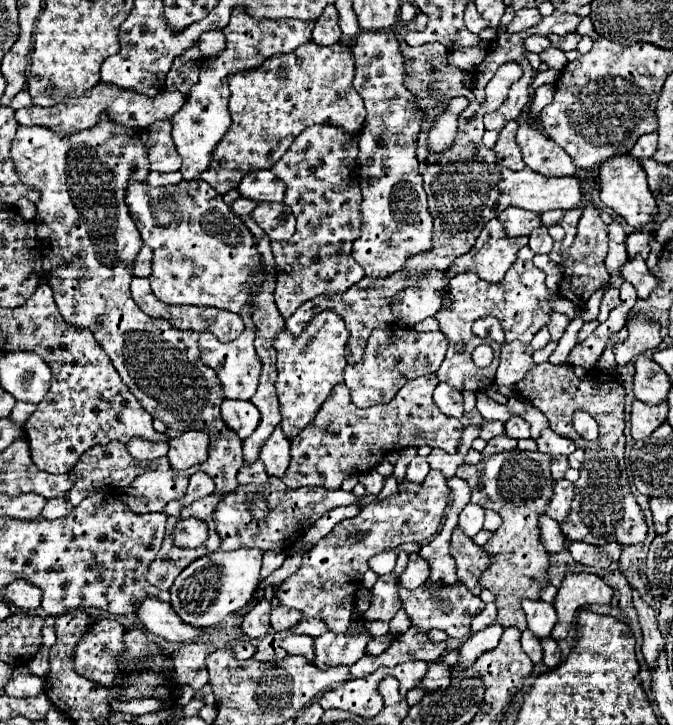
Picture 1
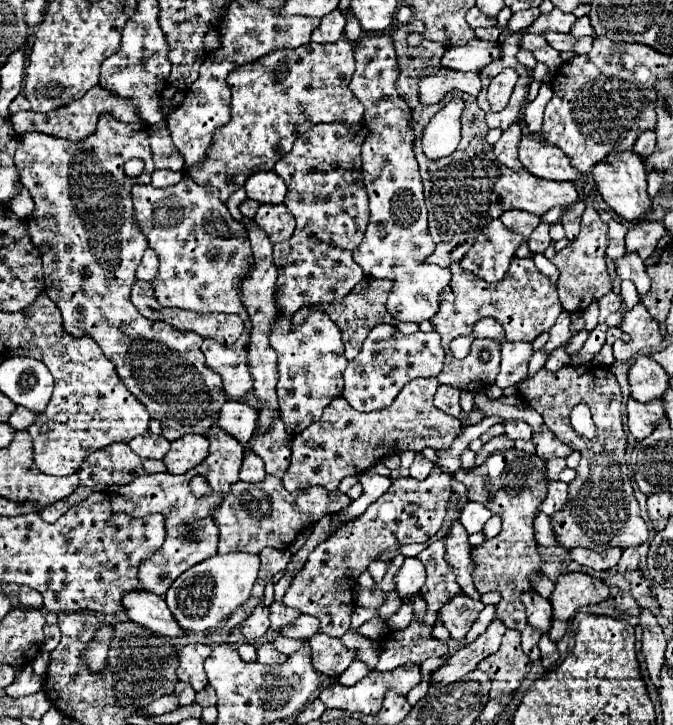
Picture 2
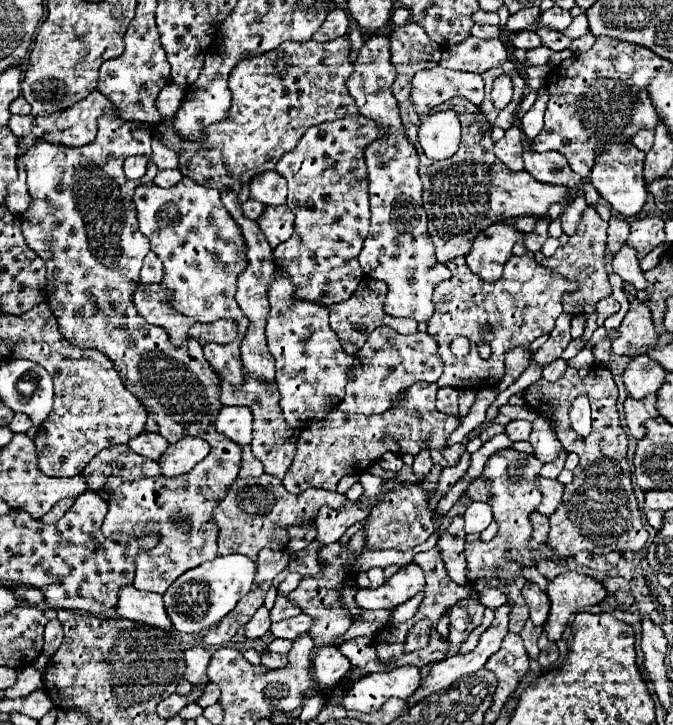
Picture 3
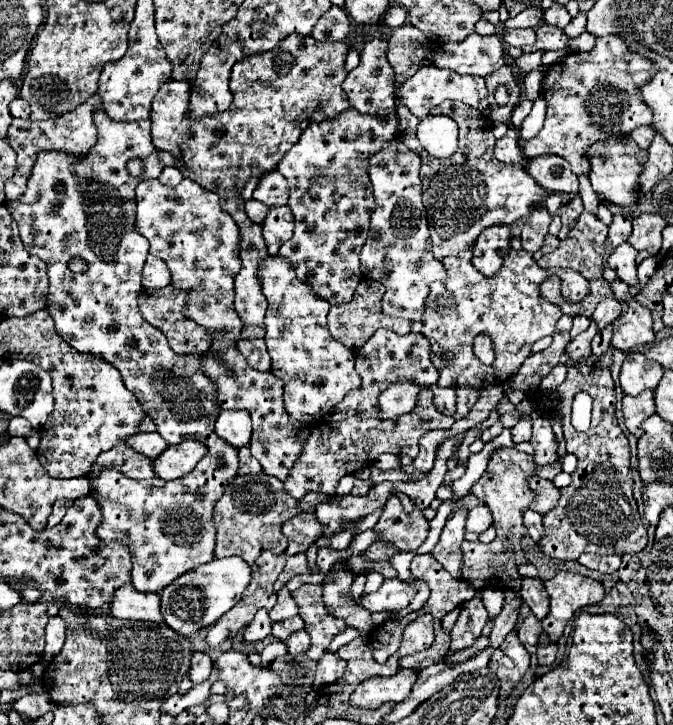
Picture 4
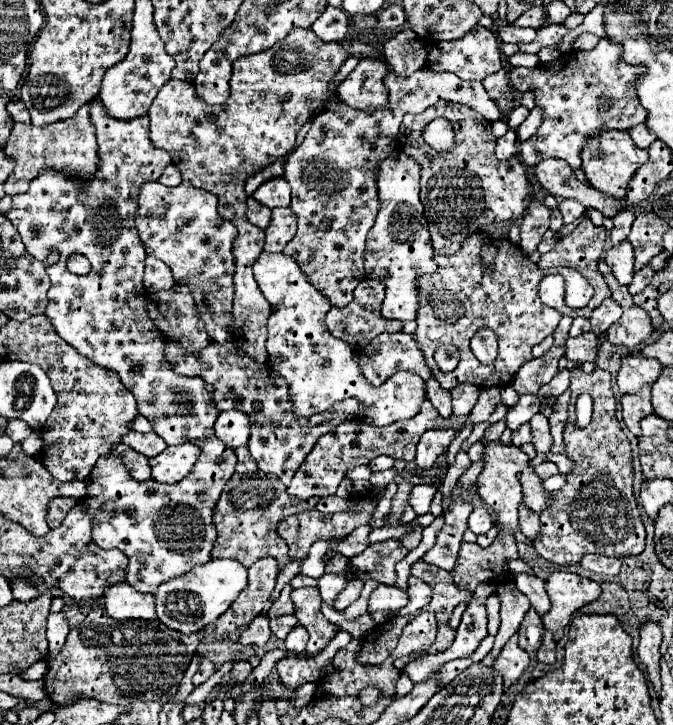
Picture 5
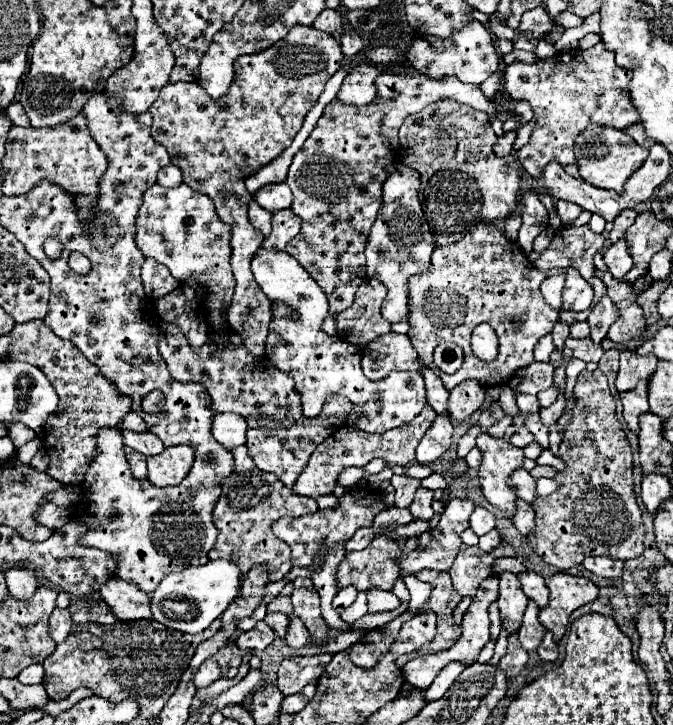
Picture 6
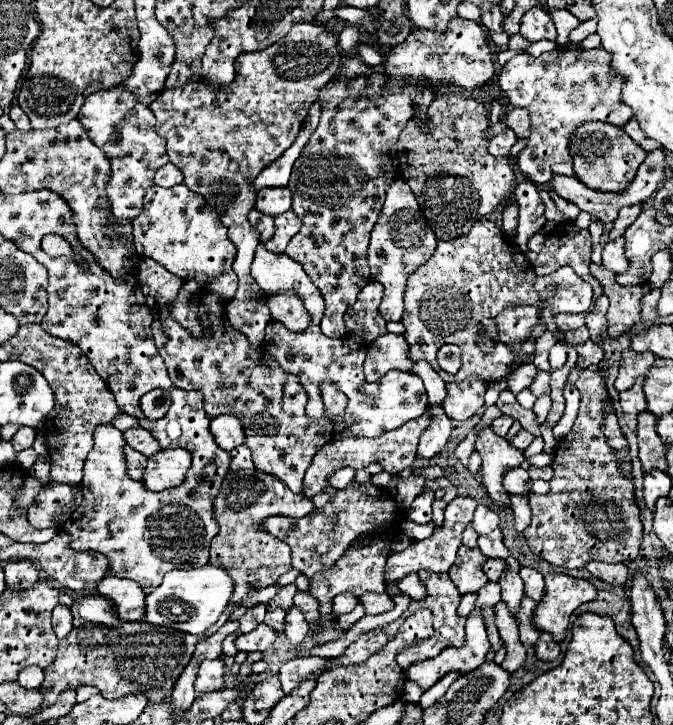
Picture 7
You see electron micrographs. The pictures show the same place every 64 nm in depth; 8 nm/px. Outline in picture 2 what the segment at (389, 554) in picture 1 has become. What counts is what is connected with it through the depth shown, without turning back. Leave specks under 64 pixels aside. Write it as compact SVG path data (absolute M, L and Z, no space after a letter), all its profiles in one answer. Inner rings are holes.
M374 558L374 560L372 560L372 564L368 566L368 572L372 574L372 578L374 578L376 582L380 582L380 580L384 578L386 568L388 568L390 564L392 564L390 560L380 560L380 558Z

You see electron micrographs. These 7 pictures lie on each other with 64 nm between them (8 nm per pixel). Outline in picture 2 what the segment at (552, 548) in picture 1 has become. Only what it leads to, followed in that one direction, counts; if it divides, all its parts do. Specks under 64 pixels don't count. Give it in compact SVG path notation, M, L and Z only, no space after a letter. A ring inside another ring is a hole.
M538 512L534 520L534 532L536 532L536 540L540 546L558 546L558 538L554 534L550 516Z

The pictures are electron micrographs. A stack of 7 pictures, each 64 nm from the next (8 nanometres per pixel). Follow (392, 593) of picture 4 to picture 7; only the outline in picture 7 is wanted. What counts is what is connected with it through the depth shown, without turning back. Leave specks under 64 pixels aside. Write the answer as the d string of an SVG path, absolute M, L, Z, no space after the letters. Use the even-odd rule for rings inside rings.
M366 592L364 596L360 596L360 602L364 604L366 614L382 614L382 612L388 612L388 610L392 610L396 606L394 598L388 596L386 592L384 594Z

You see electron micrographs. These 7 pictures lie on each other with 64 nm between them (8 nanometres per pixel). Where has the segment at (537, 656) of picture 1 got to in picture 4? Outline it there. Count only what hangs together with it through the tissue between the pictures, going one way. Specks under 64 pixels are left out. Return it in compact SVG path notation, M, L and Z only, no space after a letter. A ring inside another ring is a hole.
M530 614L530 616L524 620L524 624L522 624L520 632L518 632L520 642L526 646L526 650L528 650L530 654L534 654L534 652L538 650L538 636L540 636L540 632L542 632L540 622Z

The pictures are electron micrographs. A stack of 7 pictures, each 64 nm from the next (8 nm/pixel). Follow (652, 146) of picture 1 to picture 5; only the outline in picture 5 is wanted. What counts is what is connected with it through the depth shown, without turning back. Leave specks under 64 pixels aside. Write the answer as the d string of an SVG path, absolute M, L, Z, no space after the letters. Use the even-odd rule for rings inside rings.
M646 124L634 126L634 128L630 130L630 136L632 136L632 140L634 140L634 144L636 144L638 148L650 148L650 144L656 140L656 138L648 132Z

